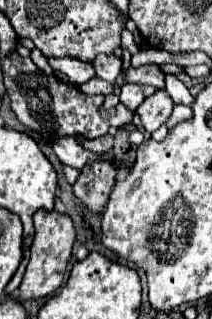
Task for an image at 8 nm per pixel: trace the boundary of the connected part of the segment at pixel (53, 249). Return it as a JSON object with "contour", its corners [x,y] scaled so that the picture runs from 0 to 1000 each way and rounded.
{"contour":[[[175,658],[156,690],[165,690],[165,752],[146,771],[146,815],[137,815],[137,834],[118,846],[118,871],[90,897],[90,928],[108,940],[222,928],[288,897],[316,821],[335,809],[335,777],[354,759],[344,690],[316,671],[278,671],[269,658],[241,658],[241,665]]]}

